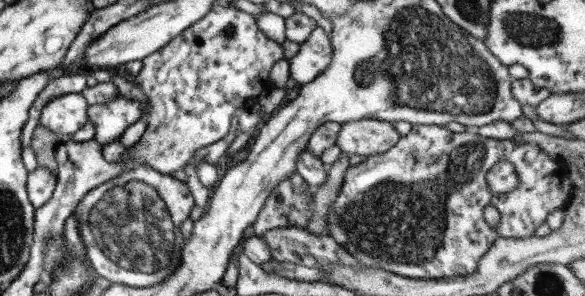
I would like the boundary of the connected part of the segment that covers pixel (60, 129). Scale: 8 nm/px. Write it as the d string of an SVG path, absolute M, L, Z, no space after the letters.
M81 93L59 96L43 106L40 111L40 124L63 138L69 138L85 126L88 106Z

